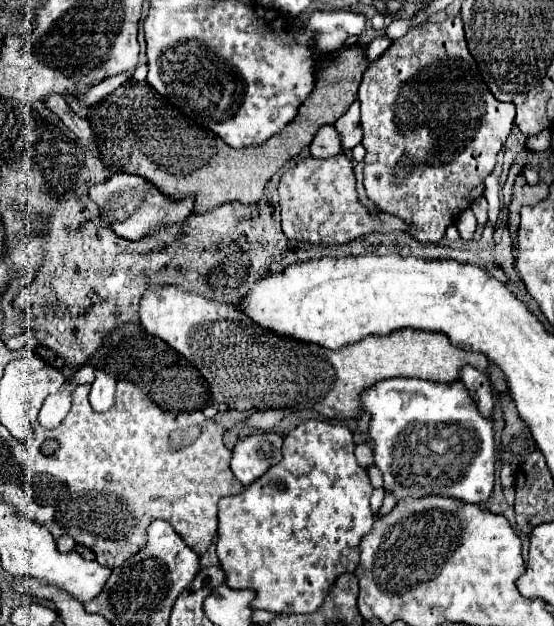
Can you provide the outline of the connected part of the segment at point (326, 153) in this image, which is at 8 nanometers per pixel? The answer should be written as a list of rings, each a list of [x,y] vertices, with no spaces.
[[[323,125],[317,131],[317,135],[315,135],[313,143],[311,143],[311,155],[327,159],[327,157],[335,155],[337,151],[343,151],[343,147],[341,147],[341,135],[337,135],[333,125]]]

